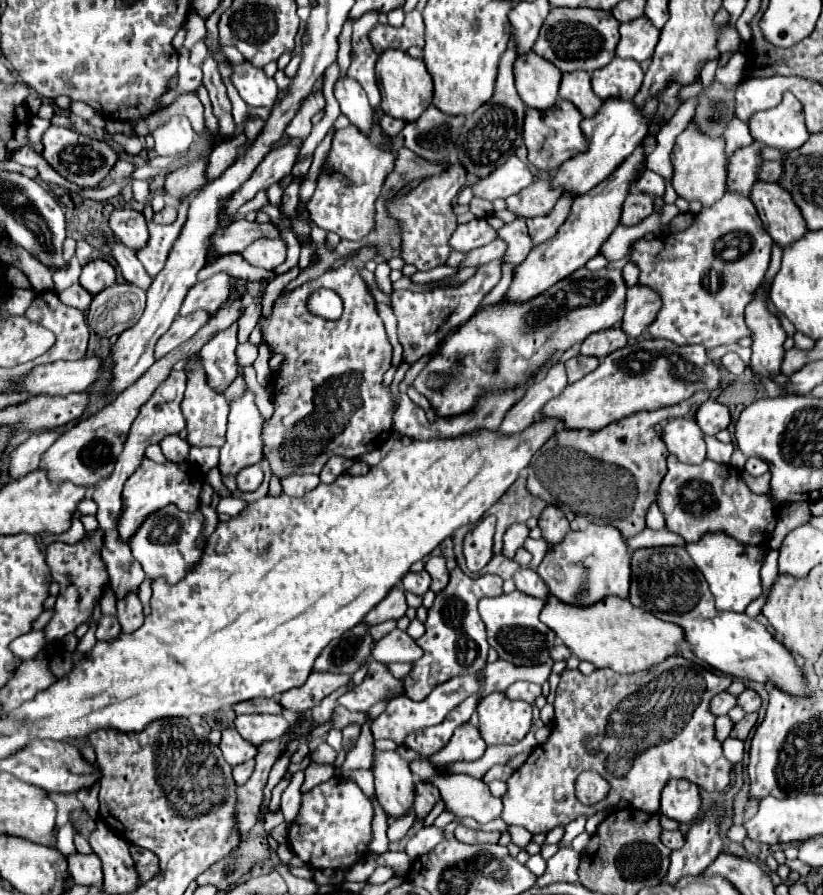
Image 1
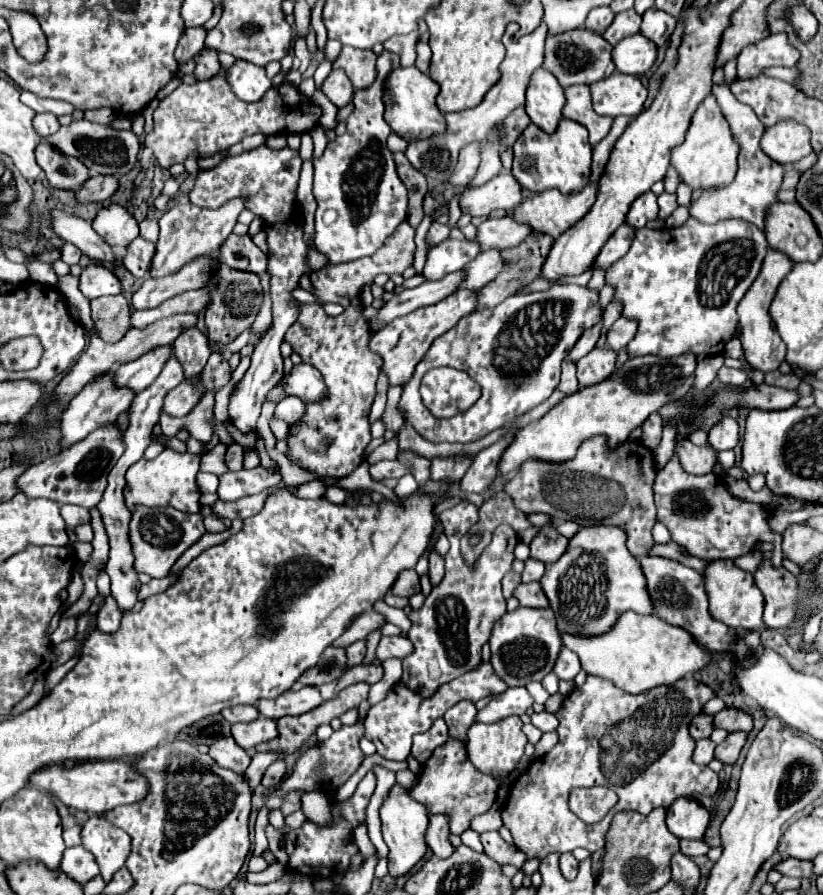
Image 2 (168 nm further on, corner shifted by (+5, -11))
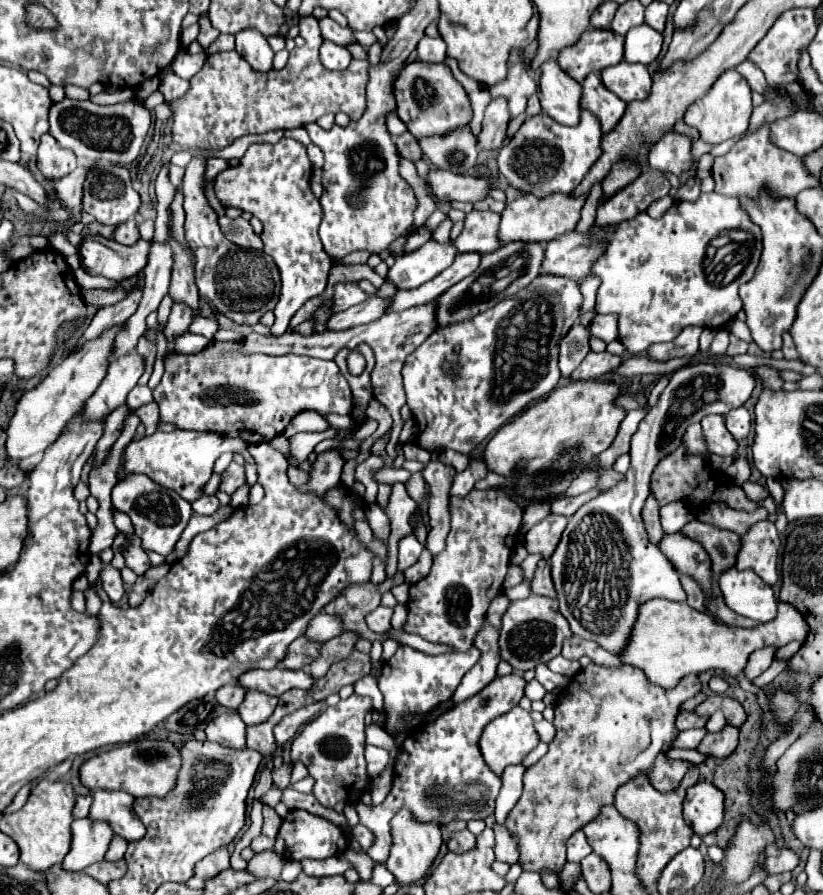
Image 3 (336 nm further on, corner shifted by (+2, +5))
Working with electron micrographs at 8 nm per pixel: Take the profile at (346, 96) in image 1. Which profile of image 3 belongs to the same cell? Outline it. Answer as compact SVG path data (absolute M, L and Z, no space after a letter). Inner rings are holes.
M324 42L320 46L320 62L326 70L346 70L352 62L352 54L344 48L344 46L338 46L338 44L332 44L332 42Z

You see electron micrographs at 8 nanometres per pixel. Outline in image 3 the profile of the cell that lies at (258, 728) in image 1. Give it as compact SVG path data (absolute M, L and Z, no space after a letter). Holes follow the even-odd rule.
M250 690L246 700L240 704L238 714L240 714L240 718L244 720L246 726L262 724L262 722L266 722L272 716L276 704L278 704L278 698L264 696L262 692L252 692Z

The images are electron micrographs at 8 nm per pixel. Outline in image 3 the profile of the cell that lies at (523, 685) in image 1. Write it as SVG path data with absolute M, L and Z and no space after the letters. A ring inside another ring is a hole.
M520 672L494 678L482 692L472 696L472 700L444 712L436 724L428 724L428 728L420 728L420 732L412 730L412 736L404 740L404 748L398 750L392 790L386 800L378 806L366 806L360 800L354 802L360 824L374 834L374 844L366 850L372 860L386 862L392 844L388 822L400 808L408 808L420 822L434 820L442 826L452 820L486 820L494 814L494 800L502 782L484 764L478 750L478 738L490 720L510 712L522 700L524 690L526 680Z

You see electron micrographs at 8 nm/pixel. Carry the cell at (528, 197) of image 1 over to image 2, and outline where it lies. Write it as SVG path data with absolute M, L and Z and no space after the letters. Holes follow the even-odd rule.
M505 216L499 220L489 218L483 224L479 224L475 240L481 246L481 252L487 252L491 248L501 252L505 248L513 248L521 244L521 240L525 240L527 236L529 236L529 228L525 224L517 224L513 222L511 216Z

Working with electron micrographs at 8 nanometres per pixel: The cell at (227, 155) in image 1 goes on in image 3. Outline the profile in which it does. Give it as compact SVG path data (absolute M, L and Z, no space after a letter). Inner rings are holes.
M128 220L128 224L122 224L120 228L116 228L114 232L114 240L124 244L124 246L132 246L140 240L140 232L138 232L138 226L134 220Z

